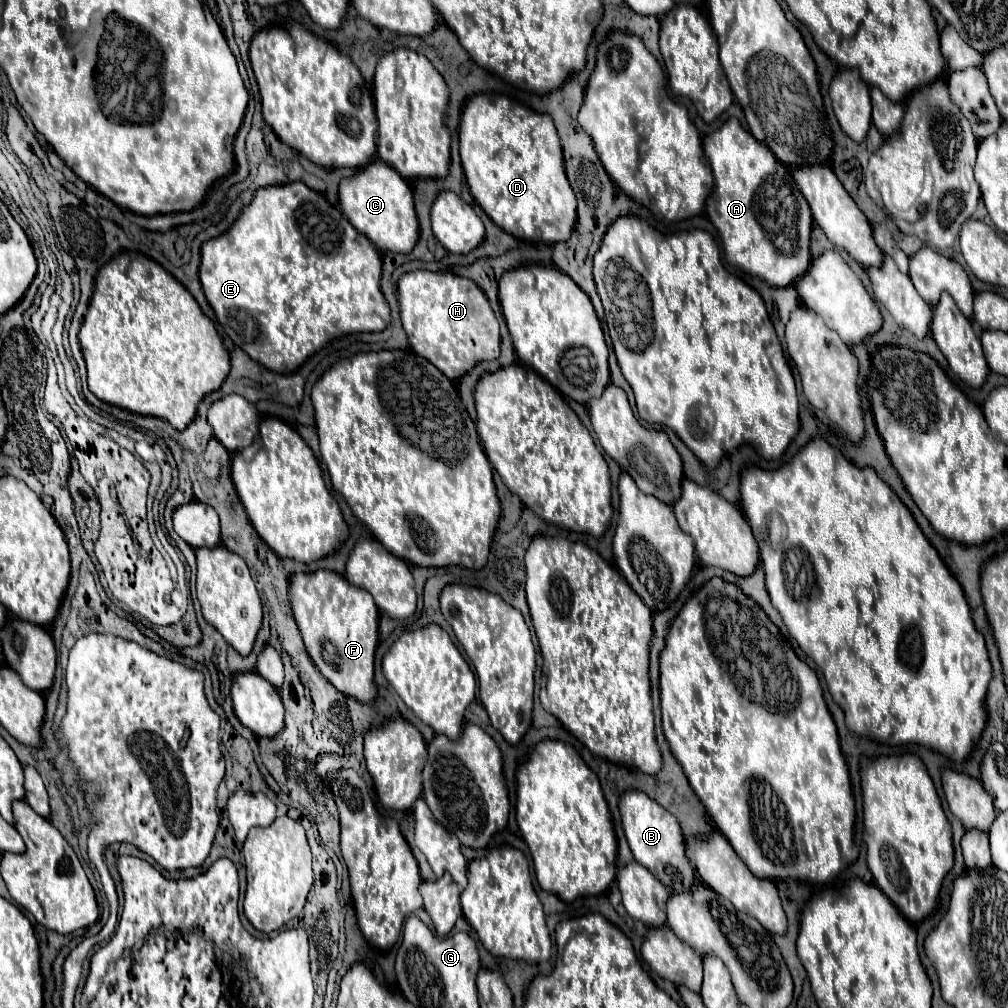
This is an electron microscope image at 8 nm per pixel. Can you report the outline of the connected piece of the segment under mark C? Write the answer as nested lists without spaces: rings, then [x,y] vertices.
[[[382,161],[370,163],[366,169],[348,177],[340,185],[340,207],[348,221],[366,235],[380,251],[408,253],[418,239],[418,217],[414,211],[412,189],[400,177],[398,171],[392,171]]]

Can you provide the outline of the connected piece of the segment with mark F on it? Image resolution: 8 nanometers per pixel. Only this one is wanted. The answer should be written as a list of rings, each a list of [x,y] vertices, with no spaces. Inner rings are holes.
[[[318,569],[316,573],[296,573],[290,581],[290,603],[294,611],[294,619],[300,627],[306,651],[318,671],[344,695],[358,699],[360,703],[370,703],[376,697],[376,683],[374,683],[374,651],[378,645],[378,607],[372,603],[372,595],[368,591],[360,591],[352,587],[342,575]]]

